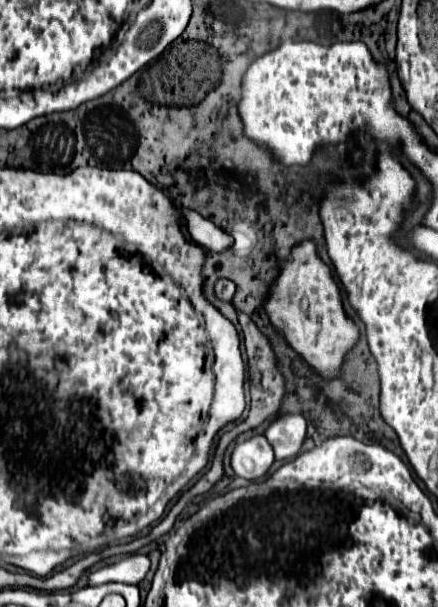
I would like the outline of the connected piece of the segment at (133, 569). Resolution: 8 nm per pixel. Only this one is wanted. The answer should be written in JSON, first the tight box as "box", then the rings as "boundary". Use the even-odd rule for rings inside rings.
{"box":[88,553,150,585],"boundary":[[[134,553],[114,565],[108,565],[108,567],[102,567],[102,569],[90,573],[88,581],[90,581],[90,585],[104,585],[104,583],[112,583],[112,581],[138,585],[146,577],[148,569],[150,569],[150,559],[142,553]]]}

